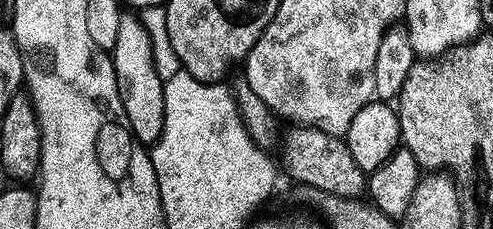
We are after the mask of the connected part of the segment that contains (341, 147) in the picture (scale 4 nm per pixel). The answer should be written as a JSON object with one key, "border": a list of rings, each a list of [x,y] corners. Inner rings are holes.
{"border":[[[297,125],[296,127],[289,127],[289,130],[284,130],[283,133],[283,145],[285,141],[285,150],[281,153],[281,161],[280,164],[283,166],[285,164],[285,169],[287,172],[290,173],[291,176],[294,177],[295,180],[298,181],[298,186],[301,187],[308,187],[311,189],[318,189],[319,191],[327,191],[331,195],[339,195],[340,197],[355,197],[360,198],[362,194],[366,192],[367,189],[367,174],[364,169],[361,169],[359,167],[359,163],[355,163],[355,159],[353,156],[351,156],[351,151],[348,149],[347,146],[345,146],[344,140],[342,138],[336,137],[335,135],[327,135],[327,131],[319,131],[315,127],[311,127],[310,125]]]}

